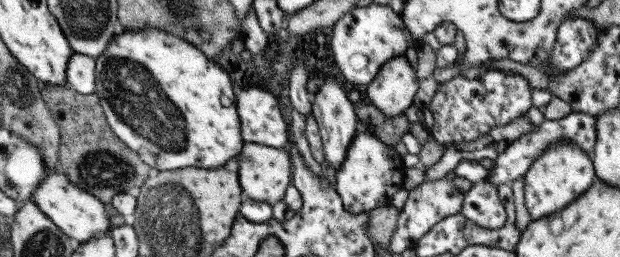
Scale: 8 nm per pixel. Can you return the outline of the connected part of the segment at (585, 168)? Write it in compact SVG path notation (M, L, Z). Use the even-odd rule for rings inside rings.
M556 142L547 147L524 174L525 206L532 220L560 211L583 194L597 178L593 159L573 142Z

